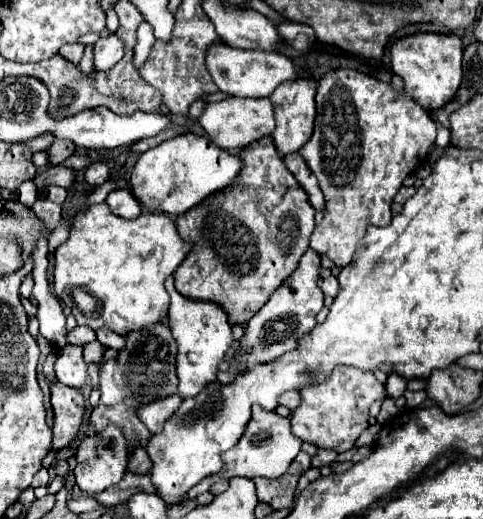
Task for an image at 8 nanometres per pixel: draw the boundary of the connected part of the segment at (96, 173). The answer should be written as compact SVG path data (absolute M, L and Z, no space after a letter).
M92 162L86 170L84 170L84 180L90 186L100 186L104 182L110 180L110 168L106 162Z

